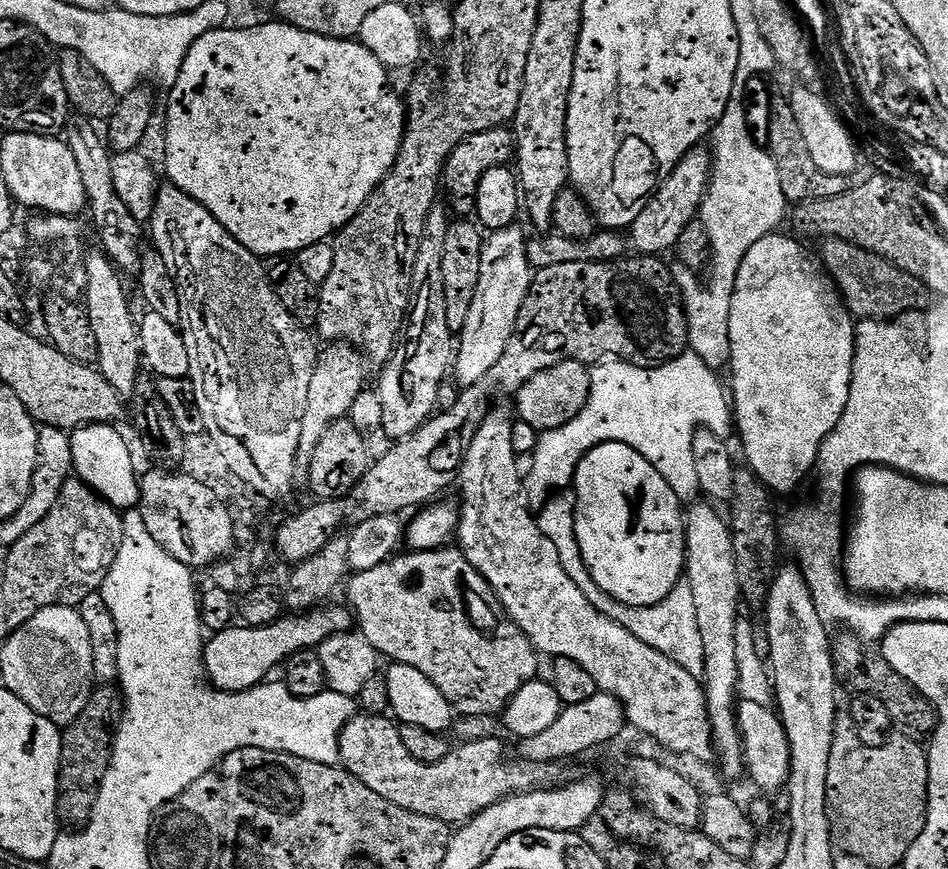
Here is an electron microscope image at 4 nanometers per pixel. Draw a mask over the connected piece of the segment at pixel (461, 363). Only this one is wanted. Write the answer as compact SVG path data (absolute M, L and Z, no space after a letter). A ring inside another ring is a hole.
M520 226L503 228L485 239L482 274L478 274L478 294L474 294L474 306L470 306L466 326L462 326L458 334L458 347L454 352L454 380L456 376L455 383L461 389L486 378L486 374L494 370L494 362L502 358L514 334L522 302L526 302L533 275L534 269L528 260L528 240Z

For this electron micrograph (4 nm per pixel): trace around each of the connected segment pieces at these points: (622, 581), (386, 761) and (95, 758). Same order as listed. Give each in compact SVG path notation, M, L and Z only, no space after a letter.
M610 442L590 450L581 458L576 471L574 491L576 494L578 546L594 582L598 582L598 586L602 586L602 590L606 590L606 594L610 594L610 598L614 598L631 608L649 608L658 602L662 602L662 598L670 595L674 586L681 583L686 572L686 516L682 511L682 501L676 497L674 490L670 490L670 486L666 486L666 478L662 478L662 474L658 474L658 470L654 466L650 466L650 462L646 462L646 458L642 458L642 454L638 454L638 450L618 442Z
M357 714L340 732L340 764L347 768L350 775L361 780L366 786L370 786L370 790L386 798L386 802L394 806L402 806L402 810L410 810L414 814L426 814L426 818L438 818L438 822L449 826L468 823L479 812L494 806L500 800L505 800L507 796L534 792L557 783L555 763L535 764L523 758L515 759L511 760L504 753L504 744L500 740L472 740L461 748L453 747L448 756L442 758L442 762L433 764L418 762L418 758L413 758L410 750L402 746L400 728L387 715Z
M115 683L93 687L86 702L86 710L78 714L74 723L62 732L62 758L60 759L60 797L56 803L59 819L68 826L87 825L100 793L100 783L112 761L114 726L124 715L124 698Z

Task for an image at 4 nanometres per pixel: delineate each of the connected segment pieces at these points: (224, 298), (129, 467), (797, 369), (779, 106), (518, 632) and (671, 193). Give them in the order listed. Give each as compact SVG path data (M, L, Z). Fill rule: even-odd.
M171 182L161 183L157 187L150 227L152 227L152 232L150 228L150 240L151 243L152 240L156 243L153 244L155 251L161 252L168 265L175 270L174 275L180 289L180 301L182 302L182 314L178 327L184 334L186 354L190 354L190 370L187 377L194 386L194 394L198 394L198 407L202 410L205 433L217 443L223 457L227 459L227 466L230 466L230 470L242 482L246 482L254 490L269 498L286 495L292 488L292 479L298 475L296 455L298 454L298 440L302 438L302 414L306 414L306 397L310 394L310 378L314 374L318 355L318 347L316 348L315 342L308 337L309 329L291 316L286 310L286 306L282 306L282 302L276 297L270 286L261 257L246 250L246 246L242 246L242 242L233 238L222 226L222 222L218 222L218 218L214 218L214 214L210 214L210 210L206 210L206 206L202 206L202 202L190 198L190 194L186 194Z
M90 424L87 428L78 428L71 433L73 450L72 471L92 491L117 510L132 510L140 502L141 477L136 476L136 460L132 457L132 448L124 441L119 427L111 424Z
M773 234L754 242L742 258L742 266L738 270L738 278L734 286L734 294L730 302L730 334L728 340L732 347L730 371L732 370L732 388L730 384L730 400L734 405L734 428L740 431L740 444L744 447L744 456L747 467L763 482L769 493L792 492L808 475L813 475L816 460L820 456L820 447L824 440L838 426L842 414L846 410L846 402L850 398L850 382L852 381L852 363L856 353L856 324L854 317L844 304L844 297L831 276L824 271L821 261L812 256L796 240L788 236Z
M787 95L776 96L768 108L768 141L766 147L772 153L774 166L778 166L778 179L782 182L782 194L793 205L805 204L807 200L829 200L838 198L838 194L846 194L850 187L847 176L826 174L826 170L818 170L806 141L802 138L802 129L794 119L792 101Z
M445 546L432 551L408 550L405 553L405 556L397 554L391 560L382 562L382 566L374 566L374 570L355 573L347 581L348 602L346 604L354 617L355 627L360 635L366 638L366 642L370 642L370 646L374 646L374 650L381 657L389 656L387 658L389 661L405 664L406 666L414 666L414 670L419 670L422 674L426 674L426 678L430 678L430 682L434 682L434 686L438 686L438 690L442 690L444 697L452 703L453 709L459 715L461 712L464 716L499 717L514 698L514 694L518 694L518 690L522 690L522 686L526 686L531 680L537 679L539 672L536 671L540 668L541 657L538 655L536 647L528 641L523 630L514 621L509 620L508 613L500 605L500 600L494 594L490 582L486 582L486 578L465 558L459 547Z
M697 146L688 151L676 163L673 172L664 179L663 184L652 195L652 201L638 214L638 218L630 229L630 244L637 253L646 256L660 256L664 252L671 253L676 247L678 238L688 223L700 215L700 207L712 177L712 154L707 147Z

